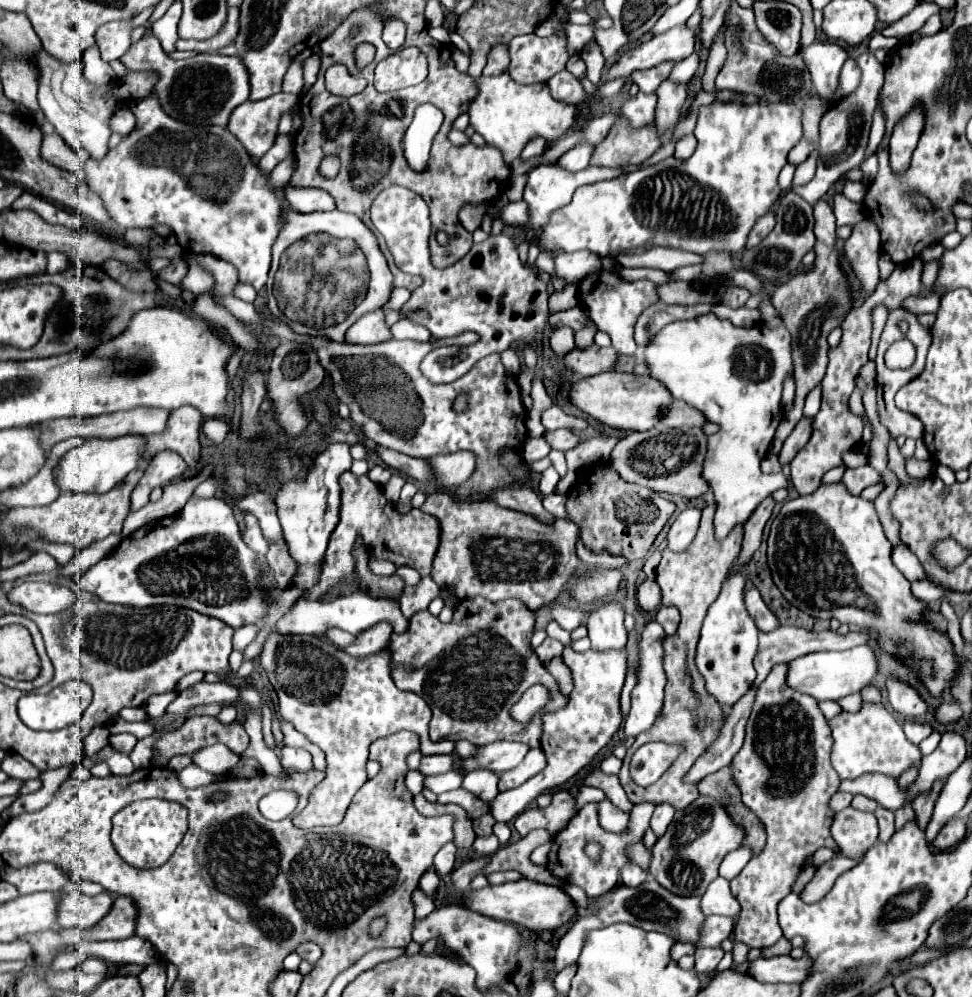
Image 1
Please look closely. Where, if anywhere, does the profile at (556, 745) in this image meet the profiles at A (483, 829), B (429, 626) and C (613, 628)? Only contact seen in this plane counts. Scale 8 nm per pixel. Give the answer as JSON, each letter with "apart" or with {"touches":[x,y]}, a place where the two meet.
{"A":{"touches":[493,815]},"B":{"touches":[548,712]},"C":{"touches":[606,650]}}

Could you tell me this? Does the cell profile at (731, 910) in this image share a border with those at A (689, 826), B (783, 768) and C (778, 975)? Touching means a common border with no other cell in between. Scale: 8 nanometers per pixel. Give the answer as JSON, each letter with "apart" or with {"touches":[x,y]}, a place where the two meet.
{"A":{"touches":[708,886]},"B":{"touches":[735,898]},"C":"apart"}

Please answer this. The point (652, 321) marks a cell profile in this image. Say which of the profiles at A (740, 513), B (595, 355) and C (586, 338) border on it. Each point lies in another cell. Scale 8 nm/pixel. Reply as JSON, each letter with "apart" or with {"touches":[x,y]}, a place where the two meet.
{"A":{"touches":[674,321]},"B":"apart","C":"apart"}

